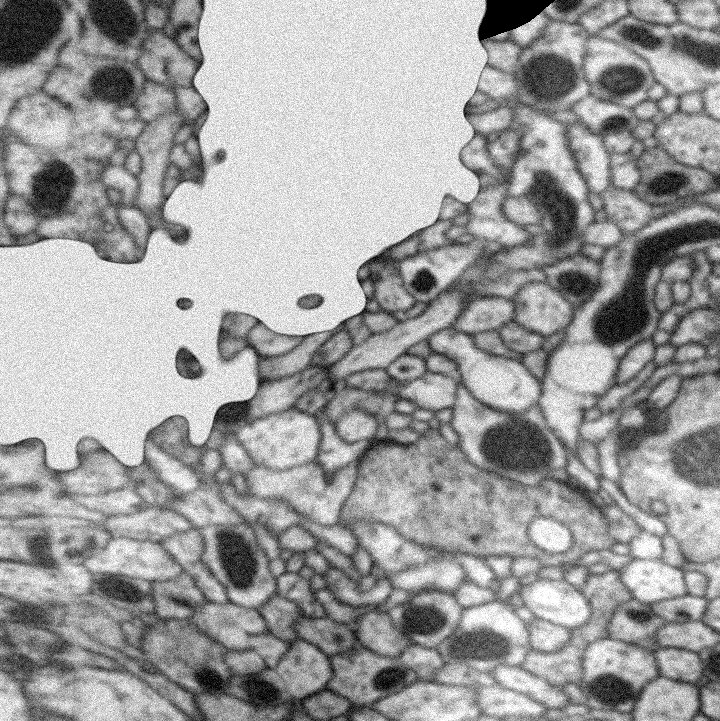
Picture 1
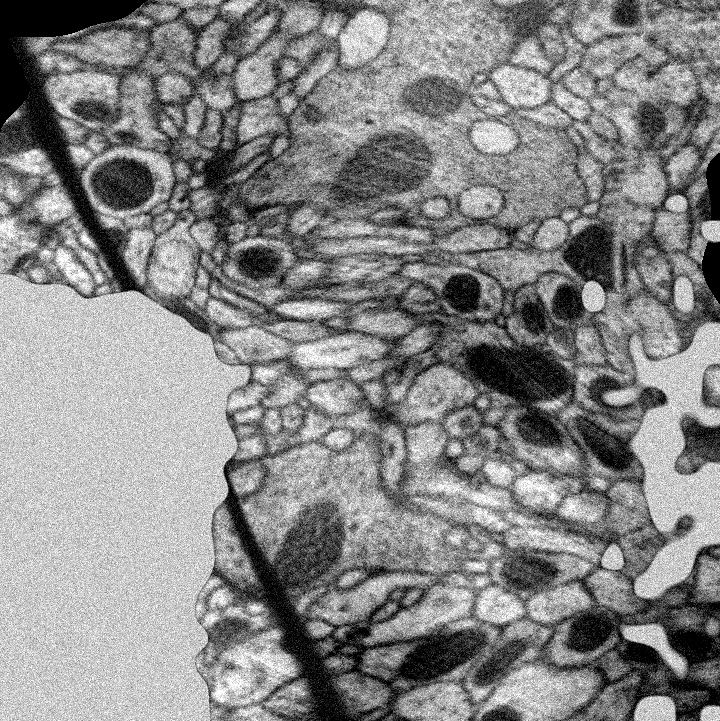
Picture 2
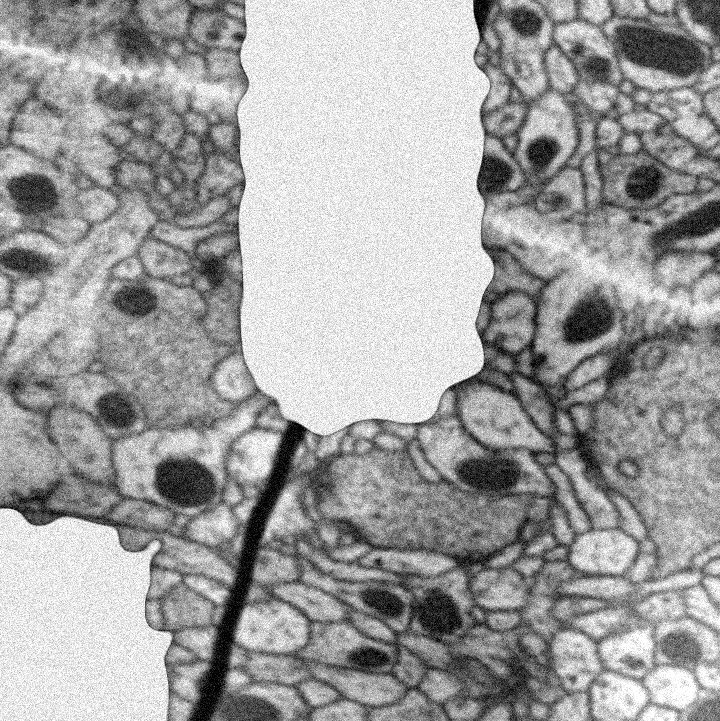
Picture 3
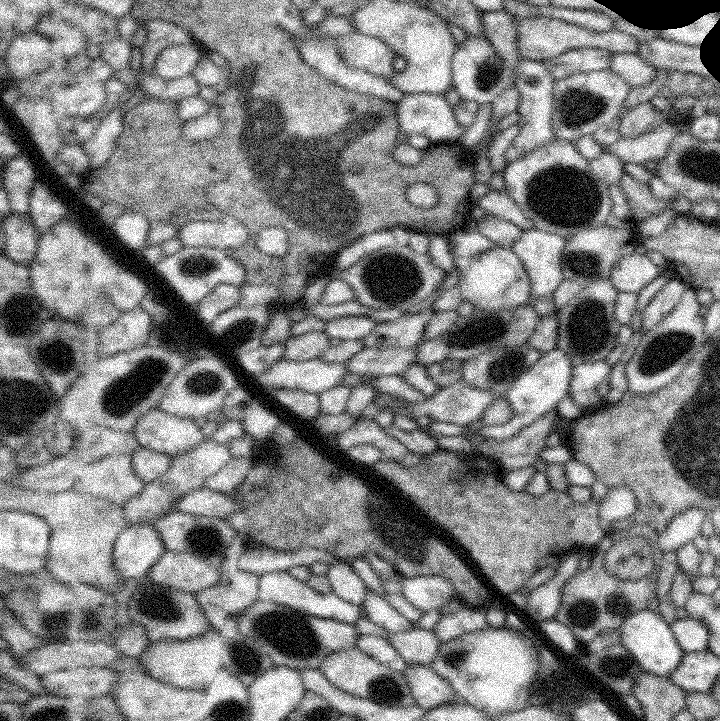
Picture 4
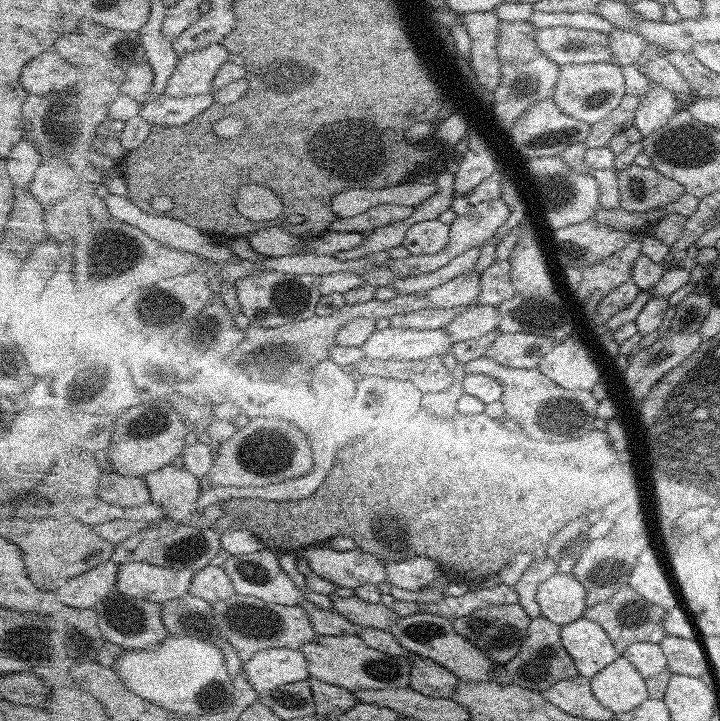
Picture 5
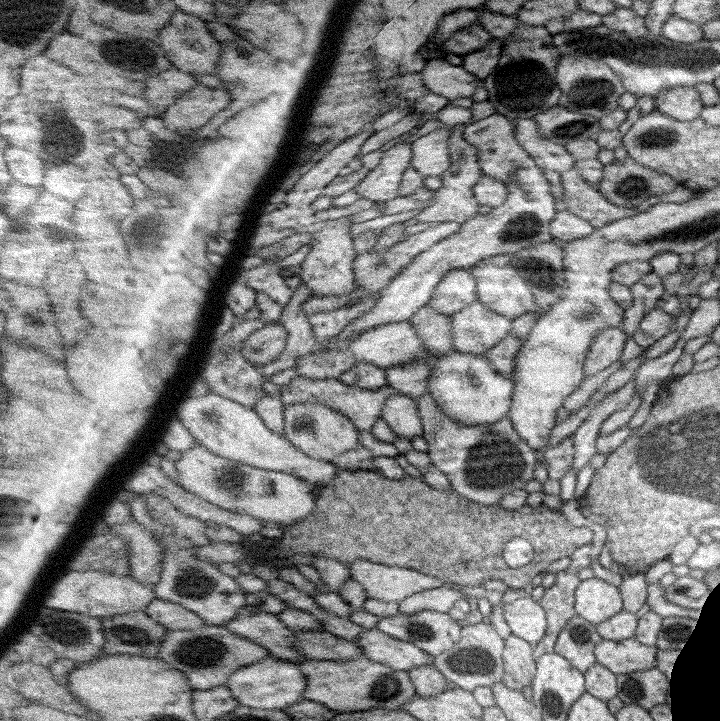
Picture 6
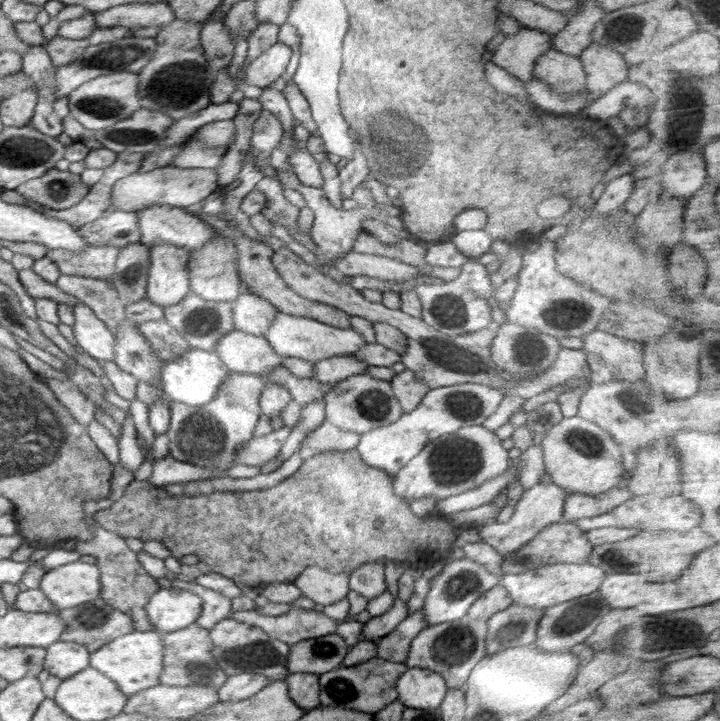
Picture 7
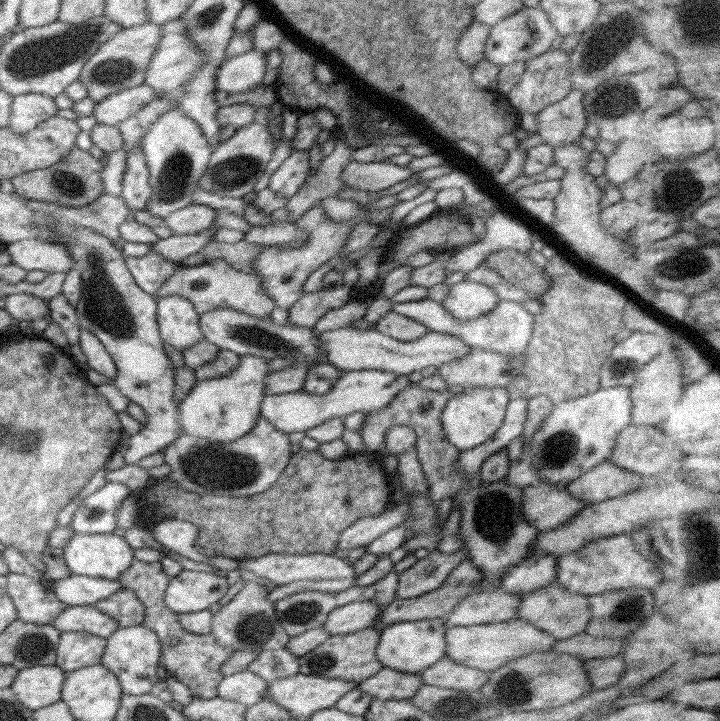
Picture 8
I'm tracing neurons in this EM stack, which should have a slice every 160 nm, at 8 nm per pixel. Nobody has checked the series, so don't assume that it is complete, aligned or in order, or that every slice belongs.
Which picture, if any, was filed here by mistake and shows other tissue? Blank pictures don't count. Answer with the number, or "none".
none

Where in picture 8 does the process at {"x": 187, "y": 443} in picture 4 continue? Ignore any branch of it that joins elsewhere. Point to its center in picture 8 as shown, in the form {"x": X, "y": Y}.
{"x": 529, "y": 575}

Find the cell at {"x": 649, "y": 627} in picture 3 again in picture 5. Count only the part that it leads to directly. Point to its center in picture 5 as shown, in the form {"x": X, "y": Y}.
{"x": 647, "y": 657}

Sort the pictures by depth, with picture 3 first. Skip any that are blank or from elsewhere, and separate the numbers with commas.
3, 8, 1, 6, 7, 5, 2, 4

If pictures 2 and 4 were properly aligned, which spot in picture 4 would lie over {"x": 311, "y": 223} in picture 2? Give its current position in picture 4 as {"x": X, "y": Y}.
{"x": 354, "y": 237}

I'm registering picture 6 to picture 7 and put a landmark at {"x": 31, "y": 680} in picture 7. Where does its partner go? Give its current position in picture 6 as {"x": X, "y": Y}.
{"x": 627, "y": 709}

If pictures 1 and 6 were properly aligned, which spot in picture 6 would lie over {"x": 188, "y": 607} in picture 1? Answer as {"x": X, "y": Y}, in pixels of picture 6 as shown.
{"x": 139, "y": 641}

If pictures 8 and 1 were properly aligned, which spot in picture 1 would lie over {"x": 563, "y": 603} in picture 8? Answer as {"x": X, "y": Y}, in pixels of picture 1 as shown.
{"x": 165, "y": 585}

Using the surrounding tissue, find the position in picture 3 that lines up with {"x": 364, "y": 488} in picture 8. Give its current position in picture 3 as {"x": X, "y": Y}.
{"x": 340, "y": 483}

